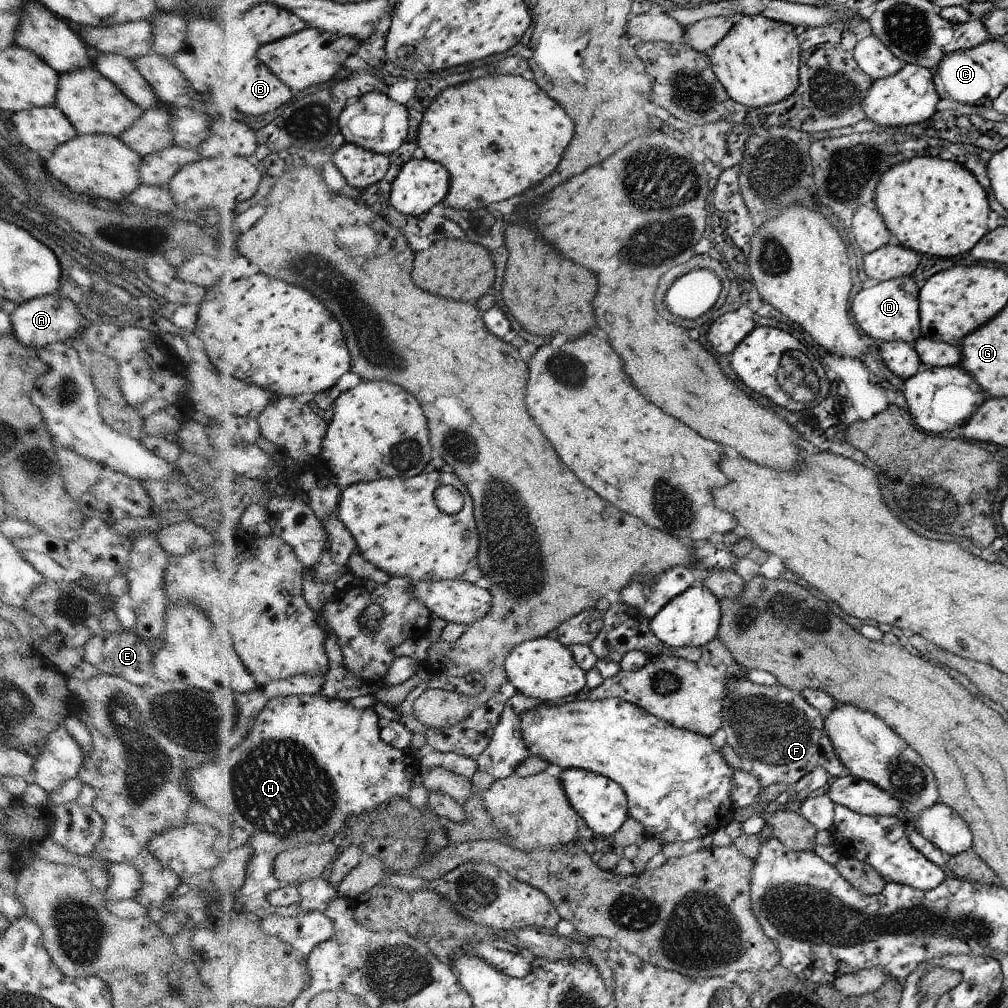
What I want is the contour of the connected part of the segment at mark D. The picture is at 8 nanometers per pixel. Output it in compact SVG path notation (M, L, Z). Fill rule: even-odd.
M911 276L876 282L854 297L854 318L872 338L914 345L922 337L920 289Z

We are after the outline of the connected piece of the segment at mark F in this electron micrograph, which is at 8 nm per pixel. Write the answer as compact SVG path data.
M747 678L732 679L729 682L729 693L725 696L723 714L721 728L726 732L726 744L732 746L736 754L748 764L748 768L751 768L760 781L757 798L749 807L739 808L735 816L743 811L757 809L763 788L770 786L772 782L786 783L793 787L803 776L810 774L818 767L824 767L826 773L837 778L851 775L850 770L837 758L832 741L828 740L828 733L824 730L825 720L822 720L821 712L795 689L782 684L770 686L754 684Z

